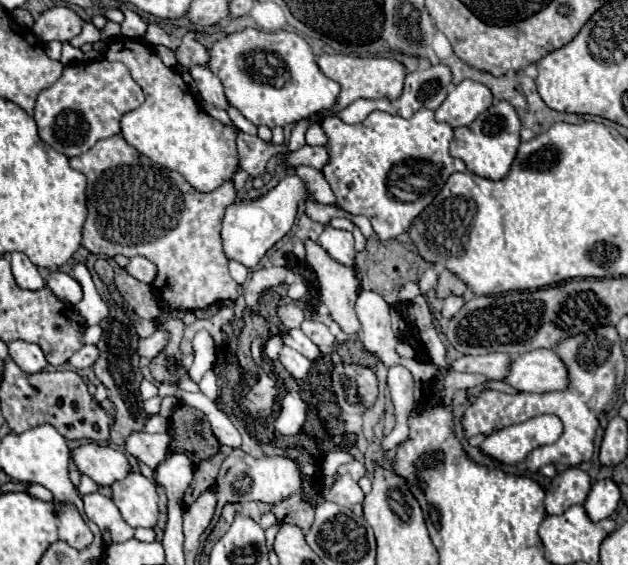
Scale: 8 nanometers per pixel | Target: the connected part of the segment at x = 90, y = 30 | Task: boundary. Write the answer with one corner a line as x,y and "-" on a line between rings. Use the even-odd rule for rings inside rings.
84,23
84,27
82,27
82,31
70,41
74,47
80,47
80,45
84,45
84,43
98,43
100,41
100,29
98,27
94,27
92,23

